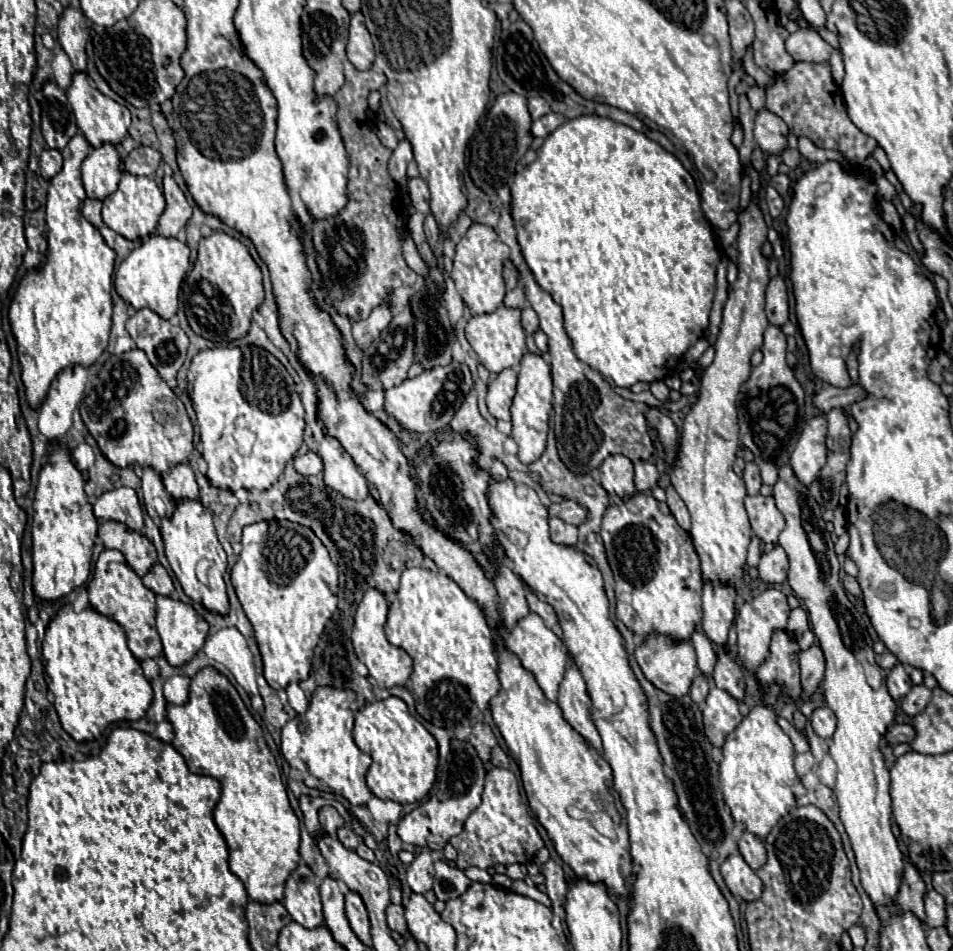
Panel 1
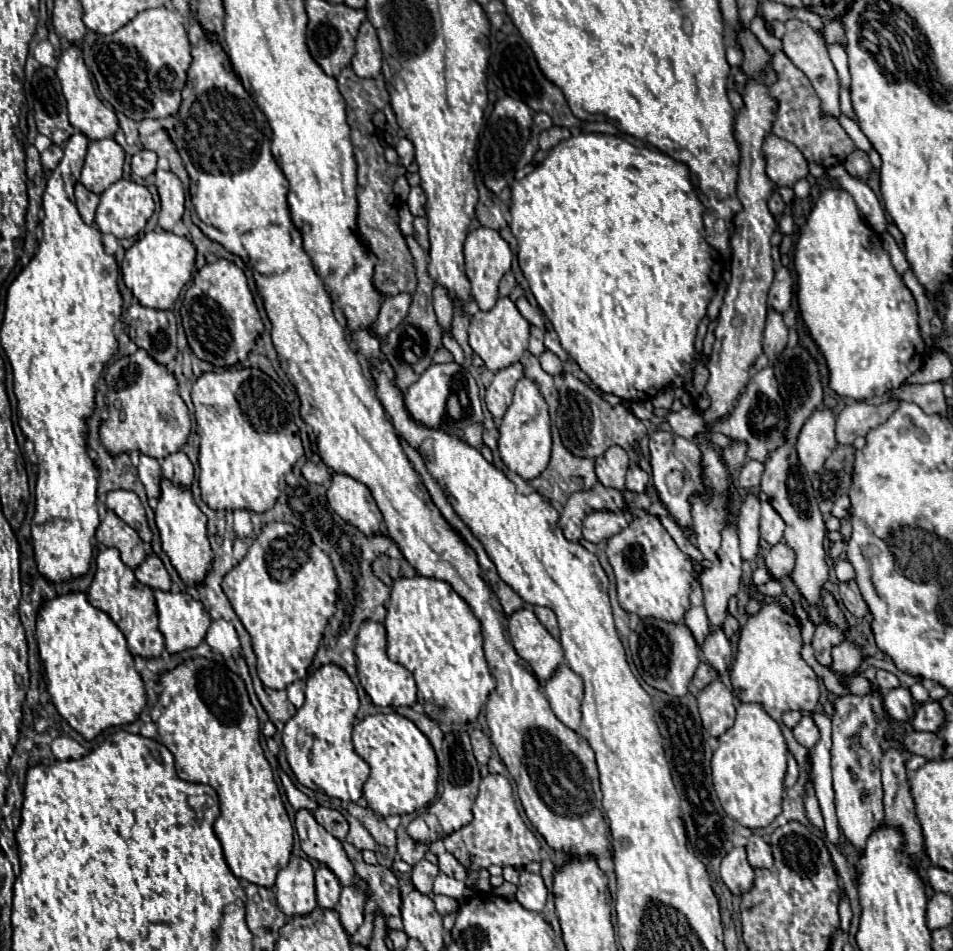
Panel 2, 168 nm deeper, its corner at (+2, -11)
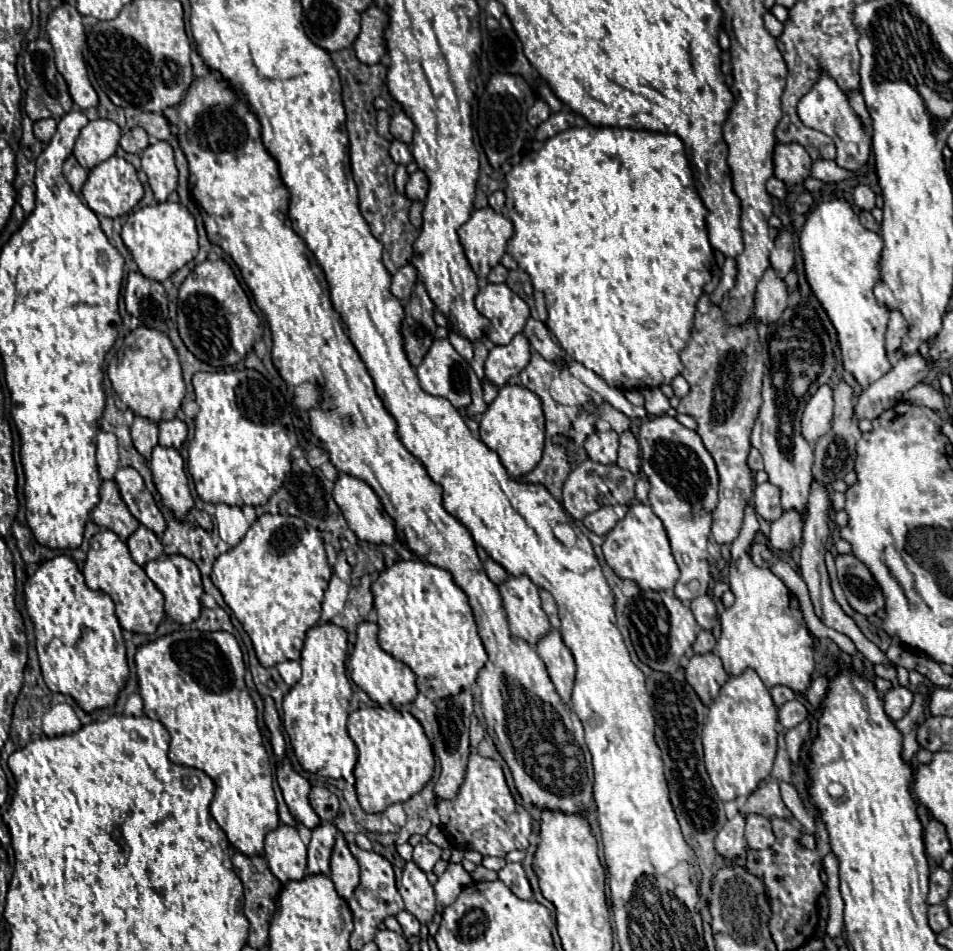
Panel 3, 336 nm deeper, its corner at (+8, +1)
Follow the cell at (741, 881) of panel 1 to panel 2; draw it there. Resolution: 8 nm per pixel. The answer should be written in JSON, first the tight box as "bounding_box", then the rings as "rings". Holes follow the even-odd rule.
{"bounding_box":[720,847,754,895],"rings":[[[732,847],[726,853],[720,865],[720,875],[734,895],[750,891],[754,881],[754,869],[746,859],[746,847]]]}

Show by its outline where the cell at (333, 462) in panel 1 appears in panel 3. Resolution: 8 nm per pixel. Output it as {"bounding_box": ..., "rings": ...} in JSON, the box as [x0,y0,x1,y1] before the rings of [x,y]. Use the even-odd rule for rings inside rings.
{"bounding_box":[332,473,396,545],"rings":[[[338,473],[332,497],[338,503],[342,515],[346,517],[350,529],[356,533],[358,539],[368,541],[368,543],[388,543],[388,545],[396,539],[392,517],[384,511],[380,499],[376,497],[376,493],[372,491],[372,487],[366,481],[352,477],[352,475],[346,475],[346,473]]]}

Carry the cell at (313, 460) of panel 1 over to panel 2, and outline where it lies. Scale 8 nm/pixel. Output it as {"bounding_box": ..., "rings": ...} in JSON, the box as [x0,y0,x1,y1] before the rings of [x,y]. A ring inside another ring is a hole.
{"bounding_box":[302,461,330,483],"rings":[[[308,461],[304,467],[302,467],[302,475],[310,481],[310,483],[326,483],[330,479],[330,473],[328,473],[328,467],[324,463],[312,463]]]}

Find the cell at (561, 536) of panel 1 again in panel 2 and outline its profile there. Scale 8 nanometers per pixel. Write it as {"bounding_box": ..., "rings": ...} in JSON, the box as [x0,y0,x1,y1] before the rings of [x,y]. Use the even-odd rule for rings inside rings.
{"bounding_box":[560,483,626,541],"rings":[[[596,483],[594,487],[586,491],[576,491],[570,495],[566,505],[562,507],[562,517],[560,517],[560,527],[570,541],[580,541],[582,539],[582,519],[590,513],[596,511],[616,511],[626,507],[624,491],[616,491],[610,487],[602,487],[602,483]]]}

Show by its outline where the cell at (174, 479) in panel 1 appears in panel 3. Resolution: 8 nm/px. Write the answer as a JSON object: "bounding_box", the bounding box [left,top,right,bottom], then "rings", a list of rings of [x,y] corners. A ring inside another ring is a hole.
{"bounding_box":[158,419,188,449],"rings":[[[180,419],[160,421],[158,427],[160,427],[158,443],[160,443],[162,447],[174,447],[174,449],[180,449],[182,443],[186,441],[188,429],[186,429],[186,425],[184,425]]]}

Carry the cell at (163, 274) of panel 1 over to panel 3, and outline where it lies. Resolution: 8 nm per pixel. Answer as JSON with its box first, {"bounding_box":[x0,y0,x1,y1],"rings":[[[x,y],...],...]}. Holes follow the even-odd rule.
{"bounding_box":[122,203,198,281],"rings":[[[154,203],[140,207],[130,213],[126,225],[122,227],[122,241],[132,253],[138,271],[150,281],[166,281],[186,263],[190,263],[198,253],[198,233],[194,217],[180,203]]]}

